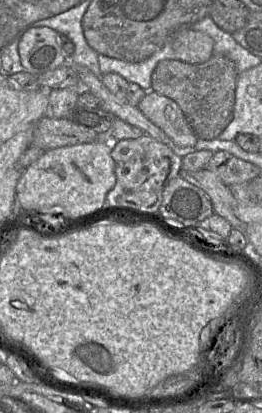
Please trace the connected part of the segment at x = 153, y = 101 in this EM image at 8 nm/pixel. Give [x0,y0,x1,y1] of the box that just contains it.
[138,90,197,152]

